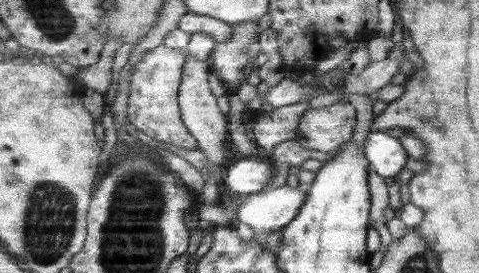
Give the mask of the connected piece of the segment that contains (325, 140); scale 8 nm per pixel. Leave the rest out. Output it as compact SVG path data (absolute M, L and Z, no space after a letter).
M345 97L330 107L308 109L297 139L306 148L330 153L353 139L357 123L358 111Z

